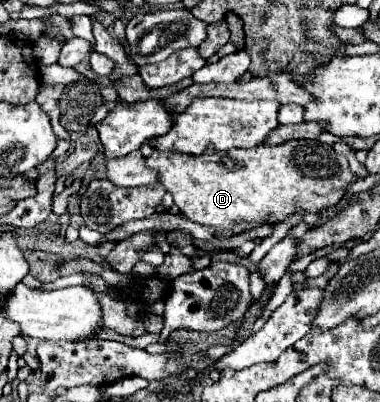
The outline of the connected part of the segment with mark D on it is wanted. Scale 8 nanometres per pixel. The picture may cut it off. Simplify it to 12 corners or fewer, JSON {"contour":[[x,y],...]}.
{"contour":[[311,139],[153,153],[217,239],[323,213],[357,181]]}

